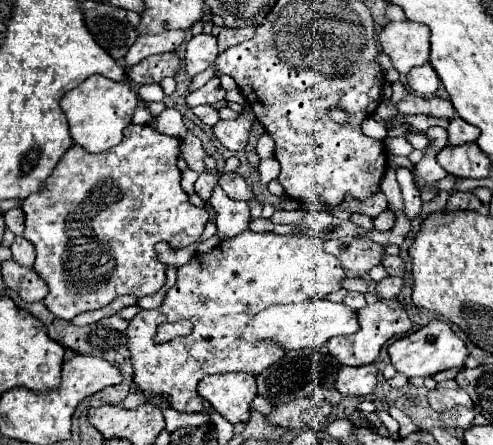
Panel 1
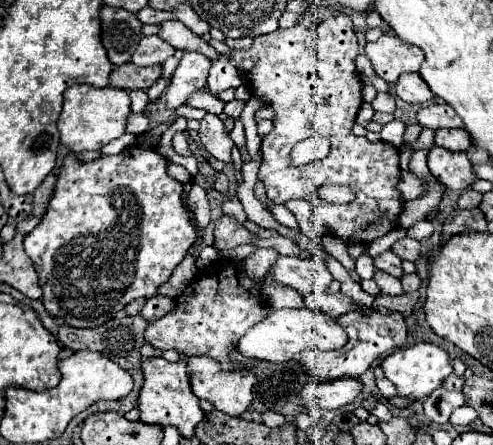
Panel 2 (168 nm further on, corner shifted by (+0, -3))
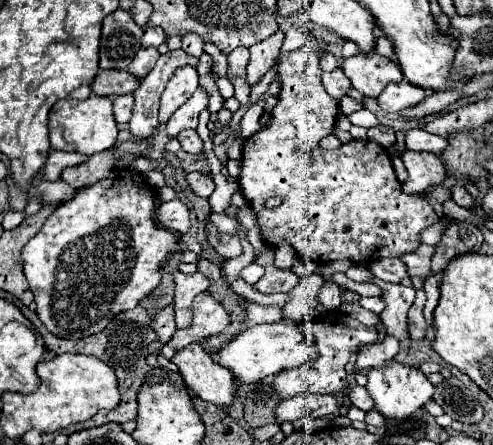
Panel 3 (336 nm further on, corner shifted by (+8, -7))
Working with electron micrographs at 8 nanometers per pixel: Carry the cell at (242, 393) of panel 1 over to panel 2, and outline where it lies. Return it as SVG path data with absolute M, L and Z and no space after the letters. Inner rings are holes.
M188 357L188 371L192 377L192 391L196 397L206 399L214 409L240 417L252 403L252 387L256 377L252 371L220 371L208 357Z

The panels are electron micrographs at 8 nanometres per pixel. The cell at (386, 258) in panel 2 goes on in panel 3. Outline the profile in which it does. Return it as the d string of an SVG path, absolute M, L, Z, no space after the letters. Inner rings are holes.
M378 259L376 263L370 263L368 269L386 283L400 283L406 273L406 263L402 259Z

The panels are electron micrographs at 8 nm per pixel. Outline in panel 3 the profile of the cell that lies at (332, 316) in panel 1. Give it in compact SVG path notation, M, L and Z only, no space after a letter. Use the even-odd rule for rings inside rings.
M286 321L274 323L274 325L254 325L242 331L236 339L232 339L226 347L218 351L218 365L230 369L234 379L244 385L258 383L264 377L276 375L284 369L300 367L304 363L310 363L312 359L316 359L316 347L302 333L298 323L288 325Z

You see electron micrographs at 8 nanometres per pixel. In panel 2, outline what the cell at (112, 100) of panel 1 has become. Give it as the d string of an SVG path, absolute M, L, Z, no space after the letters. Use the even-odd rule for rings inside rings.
M72 85L64 91L64 105L58 119L60 141L74 153L100 151L112 139L126 131L126 119L130 115L130 95L124 89L114 87L92 87L92 85Z

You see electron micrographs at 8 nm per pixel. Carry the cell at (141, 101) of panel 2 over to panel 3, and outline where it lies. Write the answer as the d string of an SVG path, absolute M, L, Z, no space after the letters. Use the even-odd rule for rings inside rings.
M122 95L114 99L114 119L116 123L128 123L132 115L132 95Z

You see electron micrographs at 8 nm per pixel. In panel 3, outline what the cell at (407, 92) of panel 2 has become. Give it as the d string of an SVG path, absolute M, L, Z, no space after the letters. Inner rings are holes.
M404 79L404 81L400 81L400 83L388 85L376 101L378 101L380 109L398 113L398 111L402 111L402 109L406 109L406 107L414 107L414 105L420 103L424 97L426 97L424 89L412 85L412 83L408 83L408 81Z

